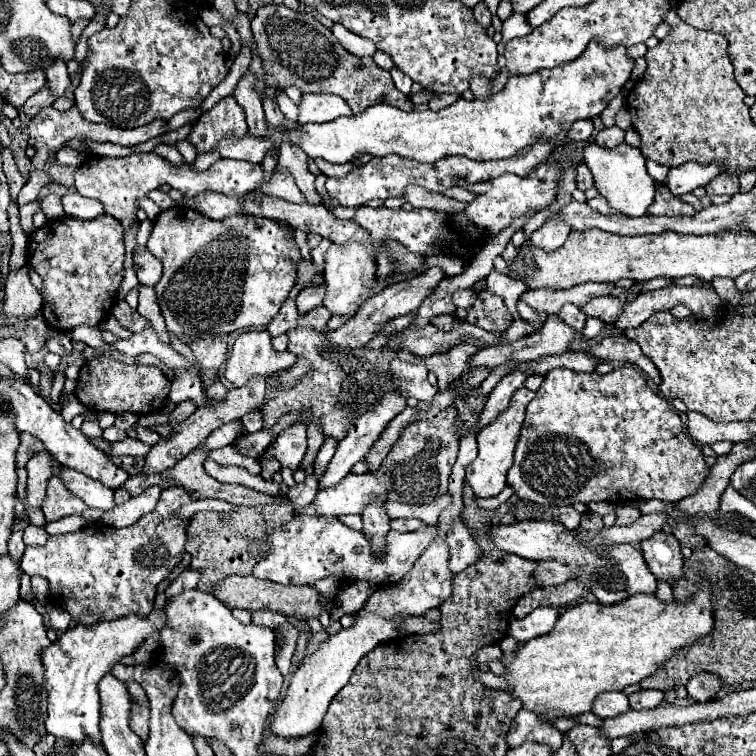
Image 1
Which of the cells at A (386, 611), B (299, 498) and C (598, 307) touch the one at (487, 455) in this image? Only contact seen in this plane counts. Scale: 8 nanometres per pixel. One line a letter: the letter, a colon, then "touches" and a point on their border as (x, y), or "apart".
A: touches (472, 459)
B: apart
C: apart

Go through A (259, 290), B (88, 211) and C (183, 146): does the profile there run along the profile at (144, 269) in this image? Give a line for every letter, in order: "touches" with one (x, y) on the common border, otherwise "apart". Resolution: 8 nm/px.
A: touches (159, 261)
B: apart
C: apart

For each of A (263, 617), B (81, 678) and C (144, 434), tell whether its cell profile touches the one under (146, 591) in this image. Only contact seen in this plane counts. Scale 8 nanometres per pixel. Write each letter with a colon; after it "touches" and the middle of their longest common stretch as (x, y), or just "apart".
A: apart
B: touches (116, 619)
C: apart

